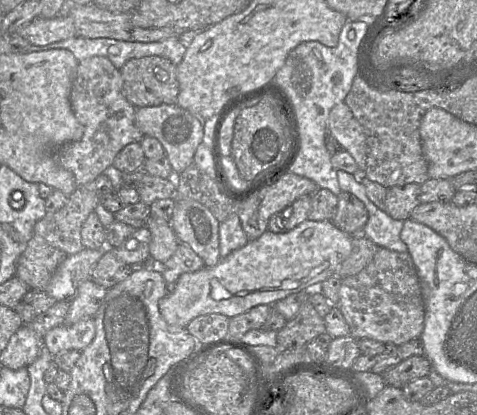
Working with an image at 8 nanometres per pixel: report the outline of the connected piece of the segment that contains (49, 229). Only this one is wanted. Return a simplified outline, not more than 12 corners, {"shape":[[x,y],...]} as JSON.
{"shape":[[77,187],[64,207],[35,224],[66,256],[79,253],[82,224],[98,203]]}

